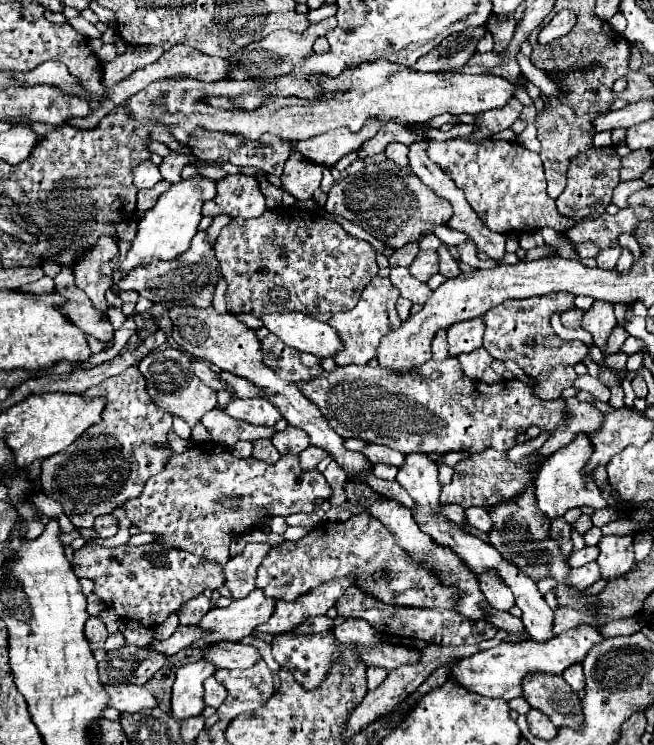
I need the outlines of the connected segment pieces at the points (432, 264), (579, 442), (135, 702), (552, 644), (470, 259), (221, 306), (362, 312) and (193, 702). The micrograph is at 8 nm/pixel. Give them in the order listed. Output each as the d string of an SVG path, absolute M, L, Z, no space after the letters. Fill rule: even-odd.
M420 251L414 259L414 263L410 265L410 273L416 279L426 283L432 275L438 273L438 253L436 251Z
M576 433L576 437L562 449L558 449L556 453L552 453L540 469L540 475L536 479L536 499L538 499L538 507L542 513L546 513L546 517L556 517L556 515L564 515L568 509L572 507L592 507L592 509L608 509L610 505L606 503L606 499L602 497L600 487L594 483L592 475L586 475L584 469L592 457L592 441L588 433Z
M132 683L106 685L106 691L110 695L108 705L122 713L136 713L140 709L156 705L156 699L152 697L152 693L140 685L132 685Z
M578 625L574 629L568 629L556 637L552 637L546 643L536 643L536 641L522 641L522 643L500 643L494 649L480 651L472 657L460 659L458 665L450 671L450 679L456 681L458 685L466 687L468 691L486 695L486 697L500 697L500 699L514 699L522 695L522 681L524 677L532 673L552 673L552 675L562 675L564 669L582 663L588 651L602 643L604 637L600 631L592 625Z
M472 239L456 245L456 249L458 249L458 261L468 263L468 265L472 265L476 269L494 268L497 265L497 262L493 259L482 261L476 257L476 245L472 243Z
M220 275L218 277L218 287L216 287L216 293L214 293L214 301L212 301L212 307L218 309L218 313L228 313L226 301L224 301L224 291L226 291L226 281Z
M372 277L368 287L362 291L358 305L352 311L346 313L336 313L334 317L328 319L328 325L338 331L338 337L342 341L342 349L332 355L336 365L346 367L346 365L366 365L370 359L376 357L376 349L382 341L384 335L400 327L400 319L396 313L396 301L400 297L400 291L392 285L388 277Z
M196 661L182 665L176 671L176 681L172 687L172 717L176 721L184 721L190 717L198 717L204 705L204 679L214 675L214 667L208 661Z

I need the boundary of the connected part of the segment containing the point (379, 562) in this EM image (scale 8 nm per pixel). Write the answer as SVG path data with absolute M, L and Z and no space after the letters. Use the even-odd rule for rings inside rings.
M358 513L342 523L320 523L302 539L282 541L272 547L256 571L256 587L268 597L292 601L308 589L344 575L354 575L356 585L362 585L366 593L392 605L452 609L452 597L456 597L456 589L442 587L436 575L416 565L416 561L396 545L392 533L368 513Z

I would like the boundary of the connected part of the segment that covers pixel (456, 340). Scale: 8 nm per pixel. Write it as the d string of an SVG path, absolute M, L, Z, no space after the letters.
M476 317L472 321L462 321L460 325L448 327L448 347L450 355L456 357L460 353L470 353L482 345L484 335L484 319Z

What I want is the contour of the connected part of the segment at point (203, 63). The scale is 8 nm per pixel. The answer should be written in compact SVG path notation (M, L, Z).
M176 45L176 47L172 47L170 51L166 51L156 63L146 65L146 67L134 71L128 79L124 79L124 81L120 81L120 83L108 87L108 91L106 91L106 93L108 93L108 101L104 101L102 109L98 109L96 113L90 113L90 115L86 115L86 117L76 117L76 119L72 119L72 121L68 121L68 123L74 125L74 127L80 127L80 129L92 129L92 127L96 127L98 121L100 121L104 115L108 115L116 105L120 105L120 103L126 101L128 97L136 95L138 91L146 89L152 81L158 81L158 79L164 79L164 77L182 75L182 77L198 77L200 81L218 81L218 79L228 77L230 71L232 71L232 65L230 65L230 61L226 61L226 59L210 57L210 55L198 53L196 49L192 49L192 47L188 47L188 45Z

